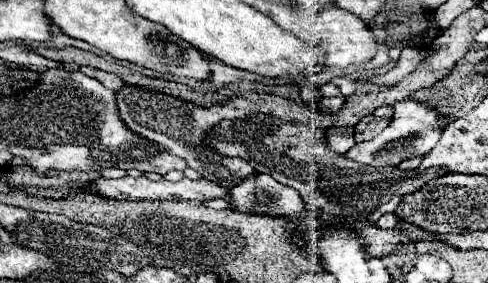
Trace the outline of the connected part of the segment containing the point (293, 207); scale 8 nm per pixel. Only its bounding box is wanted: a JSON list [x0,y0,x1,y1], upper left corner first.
[230,175,308,217]

